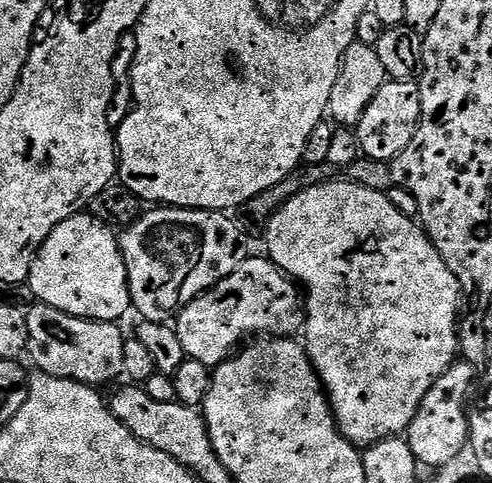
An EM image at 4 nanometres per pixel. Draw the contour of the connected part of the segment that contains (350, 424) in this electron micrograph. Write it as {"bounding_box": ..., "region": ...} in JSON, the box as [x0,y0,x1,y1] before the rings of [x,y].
{"bounding_box":[266,178,462,450],"region":[[[347,178],[334,180],[302,190],[294,198],[287,200],[268,219],[266,255],[283,272],[287,272],[292,277],[306,297],[308,325],[304,328],[302,340],[307,347],[308,357],[314,370],[320,375],[320,382],[323,384],[328,402],[332,406],[332,413],[336,416],[336,425],[340,427],[340,433],[357,448],[363,450],[372,444],[391,440],[407,433],[414,414],[418,414],[418,410],[422,406],[426,394],[434,386],[434,382],[438,382],[438,378],[442,378],[442,374],[457,359],[456,328],[458,332],[458,321],[462,316],[462,293],[458,278],[454,278],[450,266],[446,266],[442,254],[438,254],[428,233],[413,217],[402,214],[402,210],[398,210],[398,206],[394,206],[394,202],[390,202],[390,198],[383,192],[370,190],[361,184],[353,184]]]}

